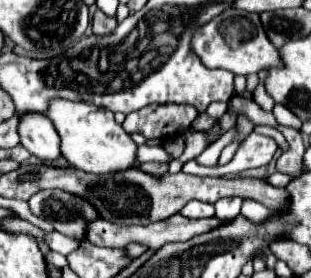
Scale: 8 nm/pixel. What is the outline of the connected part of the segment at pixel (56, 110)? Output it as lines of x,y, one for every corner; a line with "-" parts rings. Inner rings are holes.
53,100
47,116
61,136
63,158
67,158
73,168
93,174
109,174
137,168
137,144
123,130
123,126
113,120
113,112
85,102

